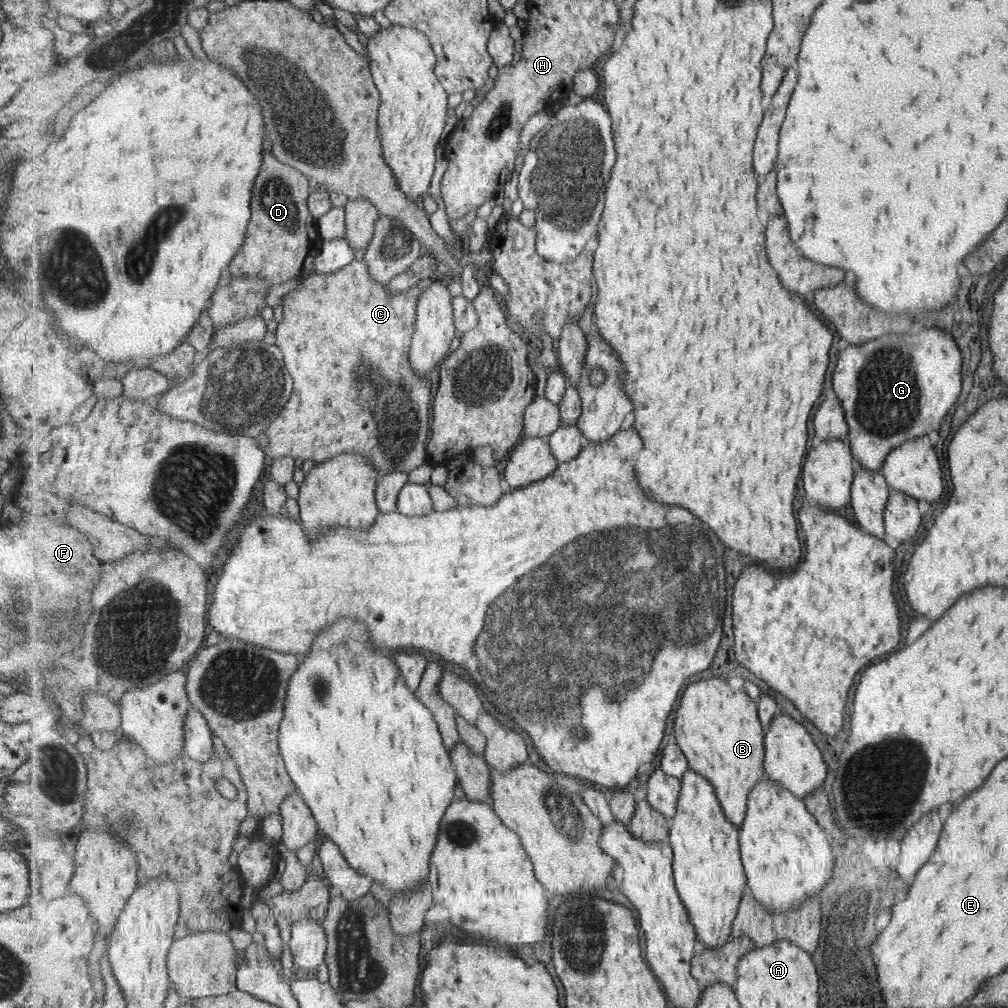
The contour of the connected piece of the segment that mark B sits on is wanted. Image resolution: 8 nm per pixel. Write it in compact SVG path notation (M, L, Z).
M719 678L692 682L683 693L673 738L688 758L690 769L712 781L725 816L741 827L747 816L749 794L766 774L766 732L758 704L745 691L736 692L727 680Z

